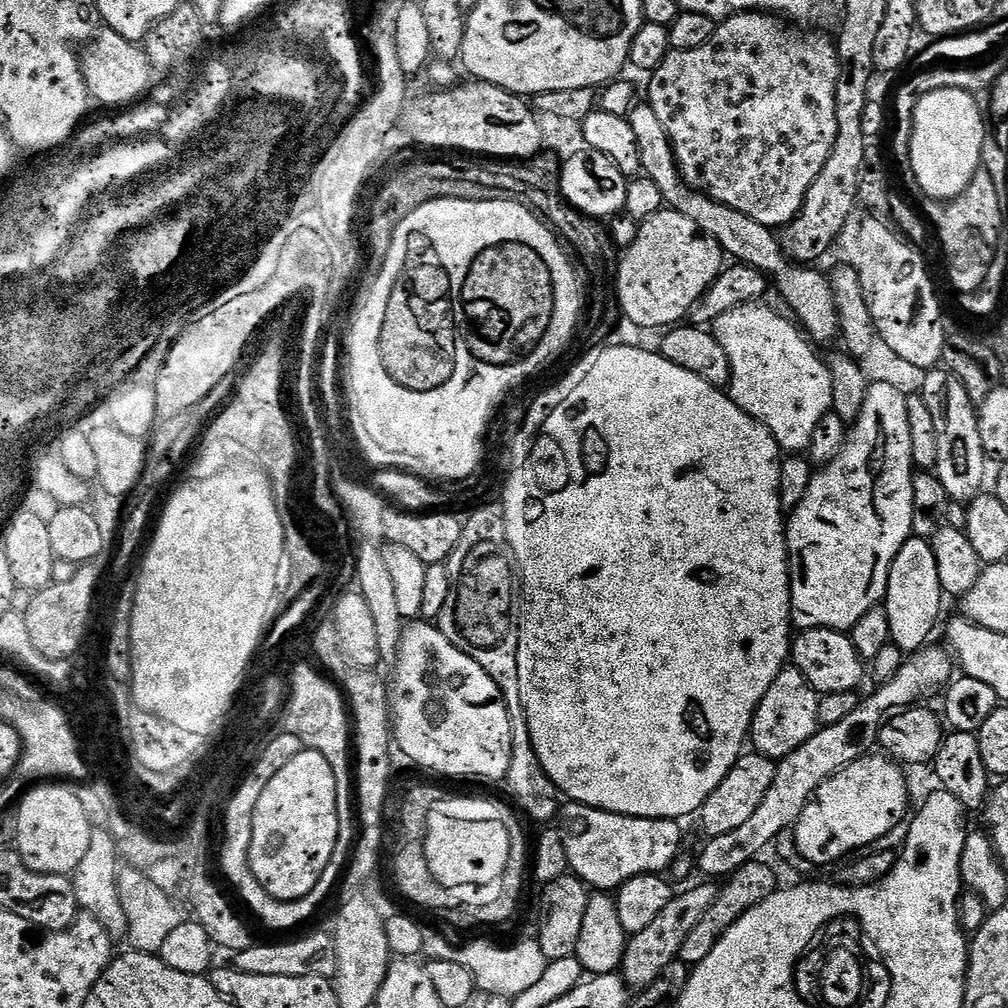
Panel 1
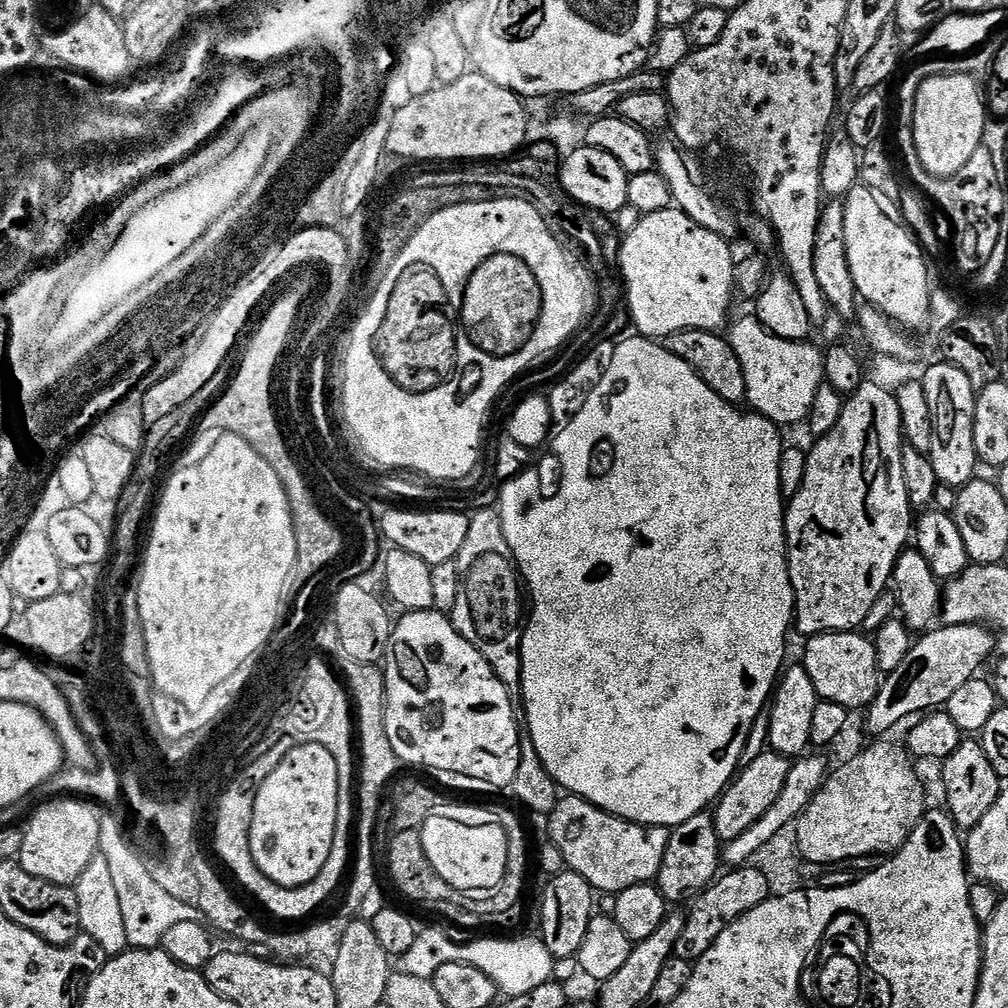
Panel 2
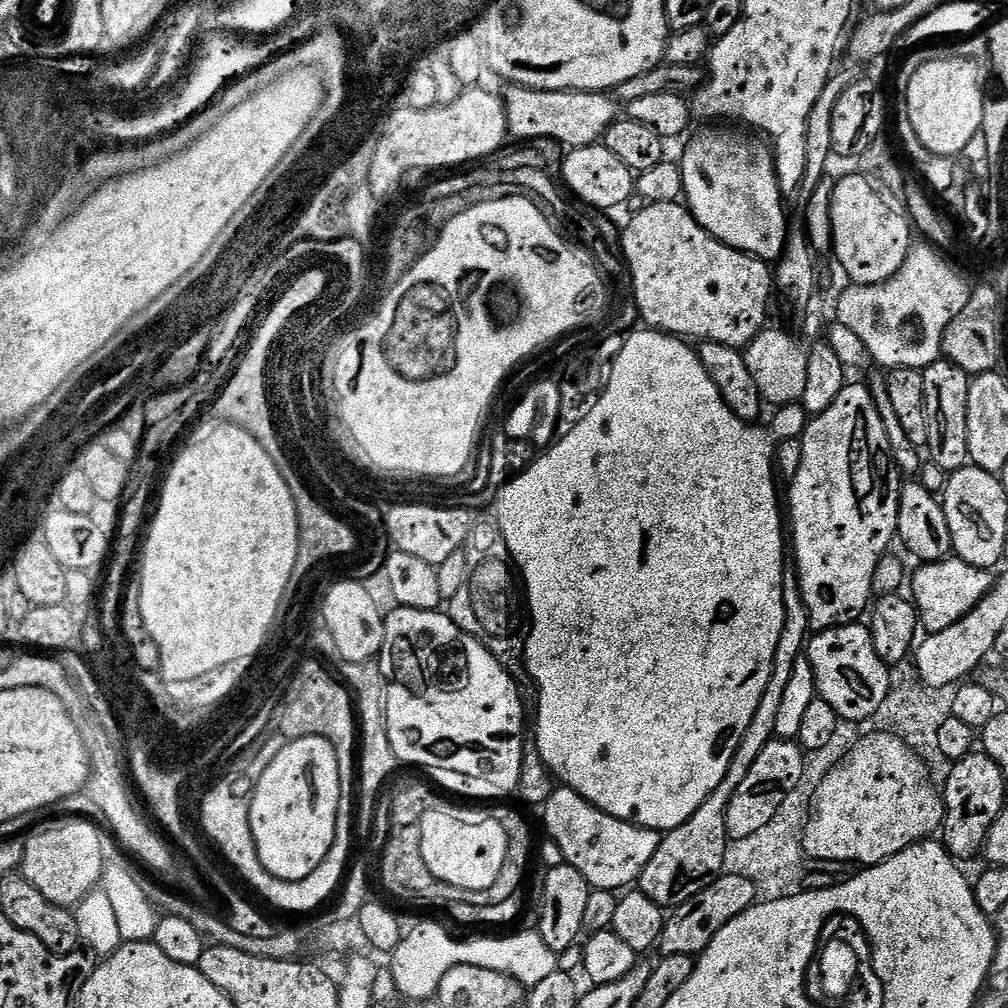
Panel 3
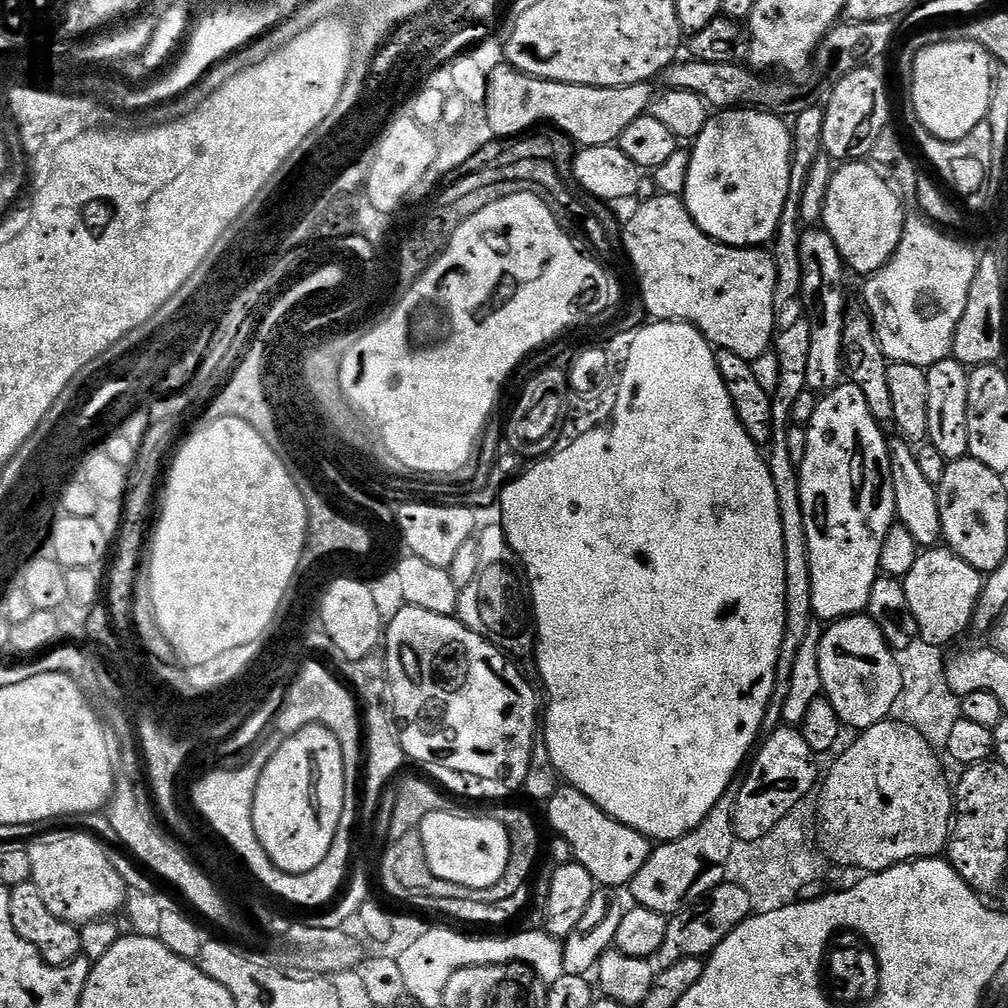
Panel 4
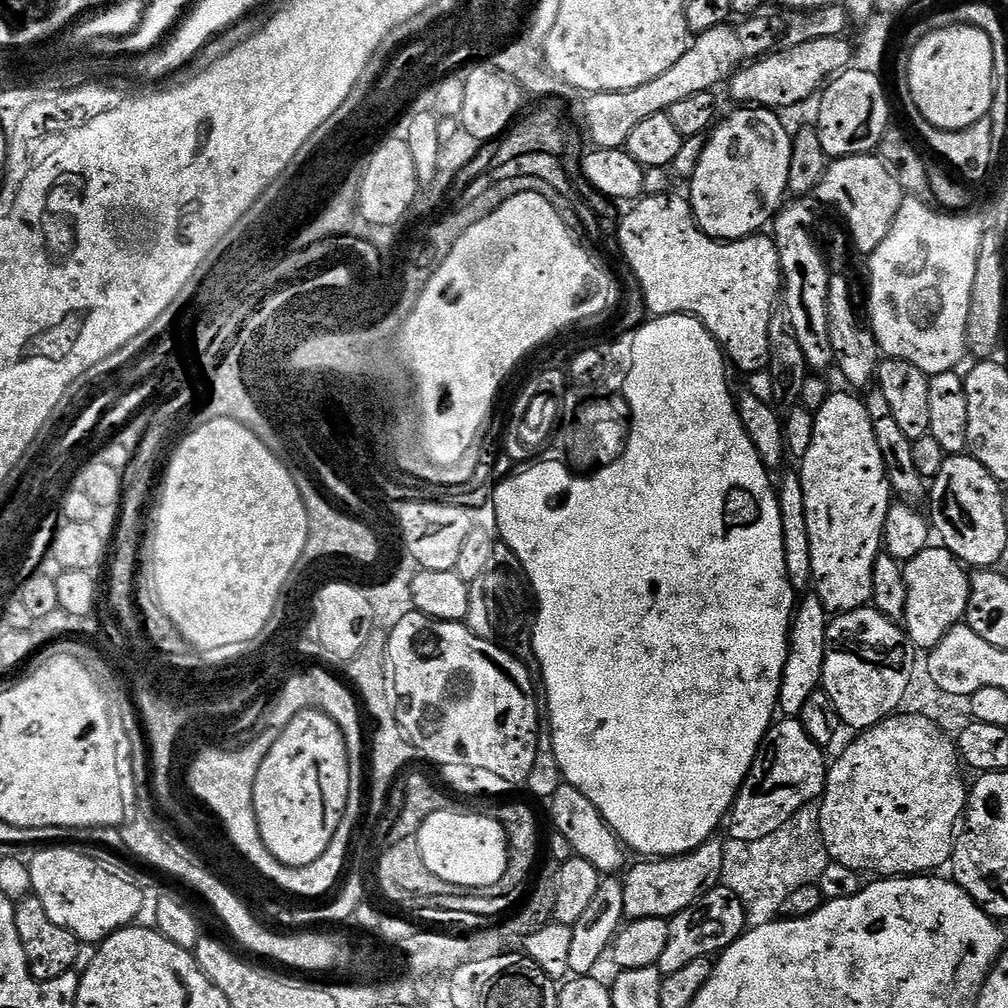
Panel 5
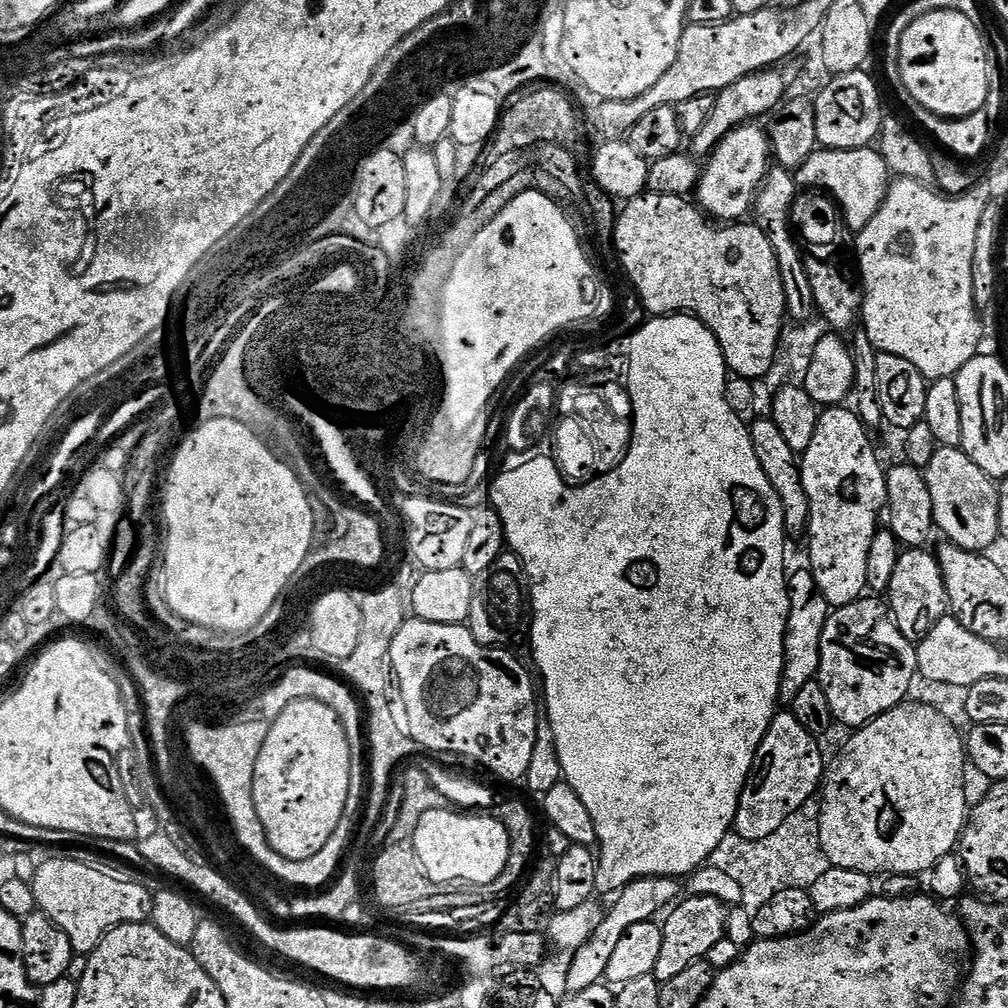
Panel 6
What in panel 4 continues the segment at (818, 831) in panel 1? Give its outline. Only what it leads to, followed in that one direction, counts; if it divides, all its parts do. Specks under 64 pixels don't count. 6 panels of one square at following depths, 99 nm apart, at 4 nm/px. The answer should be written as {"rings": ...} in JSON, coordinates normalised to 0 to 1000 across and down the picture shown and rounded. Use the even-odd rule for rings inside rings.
{"rings":[[[888,712],[856,723],[850,730],[853,731],[826,756],[812,786],[813,838],[817,849],[837,863],[854,861],[852,864],[857,867],[903,853],[932,850],[939,842],[946,816],[946,782],[937,771],[930,743],[910,722]]]}

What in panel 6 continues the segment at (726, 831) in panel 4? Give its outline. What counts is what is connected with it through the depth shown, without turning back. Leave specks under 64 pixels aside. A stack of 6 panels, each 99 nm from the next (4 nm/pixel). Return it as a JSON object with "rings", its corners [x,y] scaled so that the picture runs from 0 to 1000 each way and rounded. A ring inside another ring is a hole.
{"rings":[[[637,869],[616,881],[608,892],[612,893],[608,895],[607,902],[605,900],[602,902],[593,923],[589,923],[589,927],[581,935],[581,938],[577,938],[577,942],[573,942],[565,949],[564,956],[567,957],[563,960],[563,983],[572,984],[579,982],[581,978],[596,975],[601,969],[601,958],[605,954],[605,946],[609,946],[609,938],[613,938],[617,927],[621,927],[621,923],[625,923],[625,919],[633,915],[647,913],[654,901],[666,902],[676,892],[676,889],[677,877],[670,869]]]}

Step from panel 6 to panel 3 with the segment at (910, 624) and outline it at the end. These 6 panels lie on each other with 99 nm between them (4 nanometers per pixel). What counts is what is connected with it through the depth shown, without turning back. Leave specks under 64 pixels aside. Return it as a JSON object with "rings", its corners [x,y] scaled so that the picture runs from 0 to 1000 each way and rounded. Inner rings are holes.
{"rings":[[[951,554],[932,556],[926,560],[914,559],[912,563],[903,571],[903,591],[909,600],[909,606],[913,608],[916,626],[921,629],[938,625],[962,609],[972,594],[983,586],[986,578],[985,568],[981,564],[962,562]]]}

